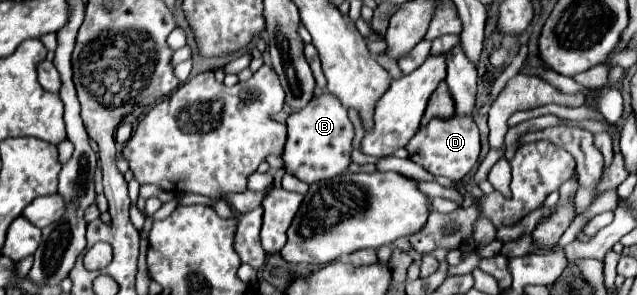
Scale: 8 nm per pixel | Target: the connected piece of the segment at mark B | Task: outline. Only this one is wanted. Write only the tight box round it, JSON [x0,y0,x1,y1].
[284,92,354,184]

